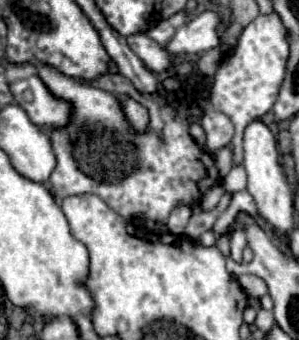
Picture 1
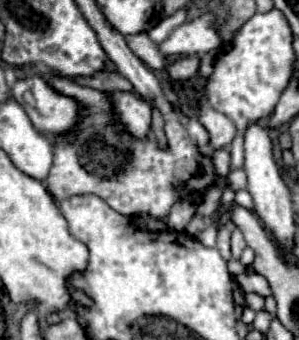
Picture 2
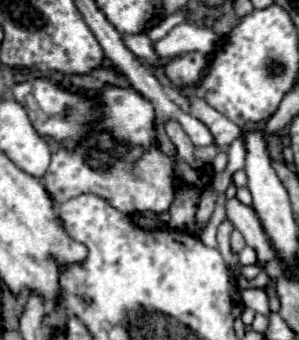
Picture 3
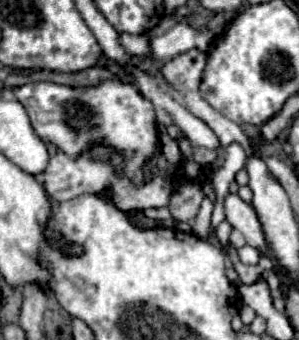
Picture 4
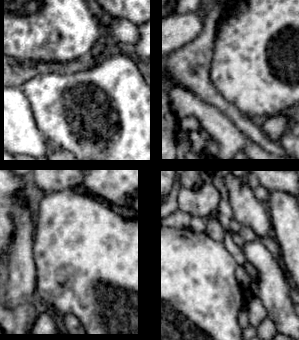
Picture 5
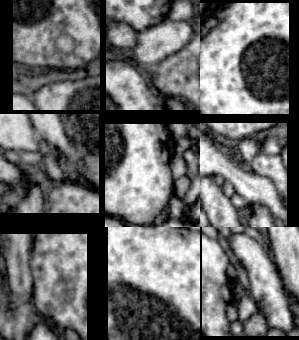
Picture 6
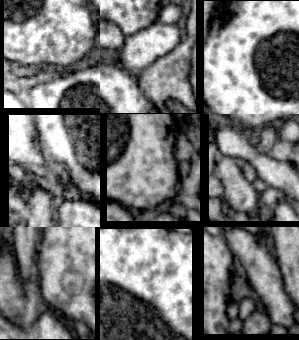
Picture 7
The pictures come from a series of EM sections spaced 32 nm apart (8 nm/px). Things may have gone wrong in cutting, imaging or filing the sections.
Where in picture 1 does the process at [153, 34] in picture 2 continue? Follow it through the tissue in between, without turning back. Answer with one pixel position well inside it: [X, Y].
[164, 31]

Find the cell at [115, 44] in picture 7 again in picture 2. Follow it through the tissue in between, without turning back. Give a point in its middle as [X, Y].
[139, 44]

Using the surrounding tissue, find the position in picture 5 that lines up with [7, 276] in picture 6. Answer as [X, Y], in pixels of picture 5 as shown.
[8, 263]

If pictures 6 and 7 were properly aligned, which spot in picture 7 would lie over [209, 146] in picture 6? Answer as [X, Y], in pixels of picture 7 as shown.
[231, 131]

